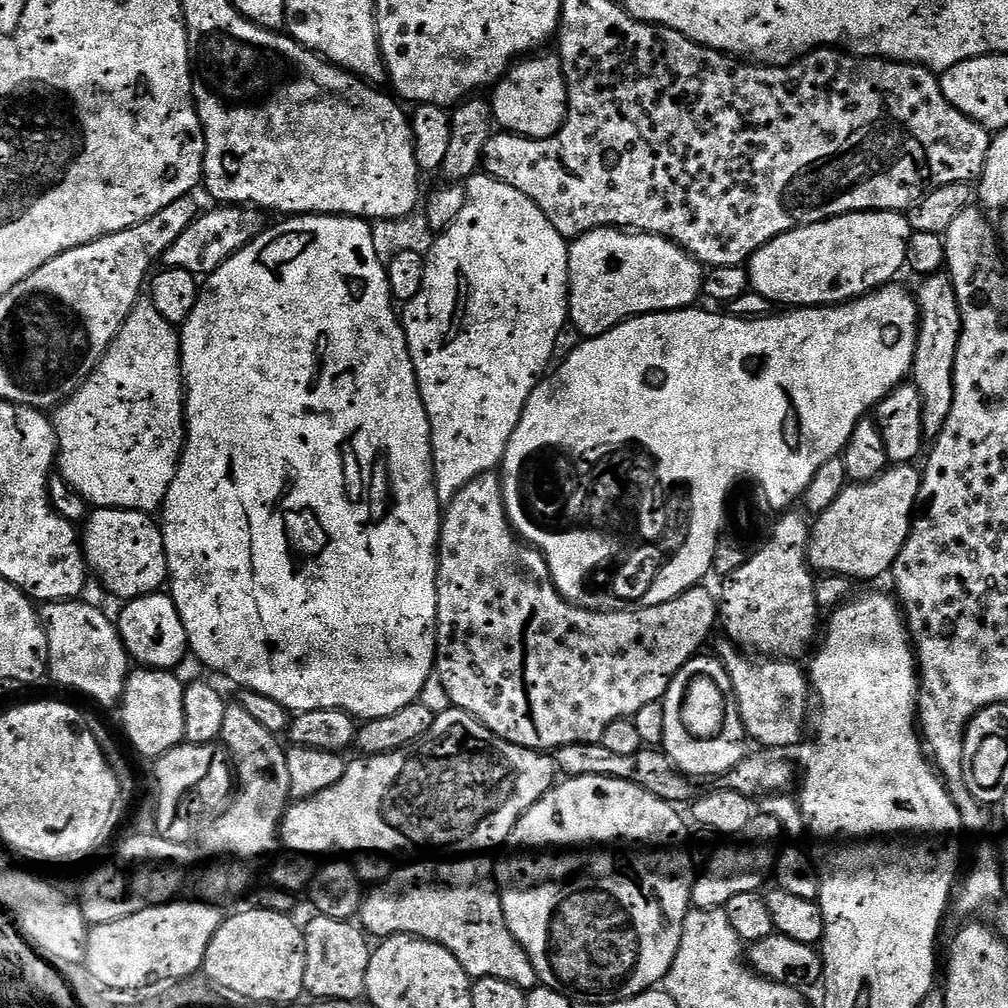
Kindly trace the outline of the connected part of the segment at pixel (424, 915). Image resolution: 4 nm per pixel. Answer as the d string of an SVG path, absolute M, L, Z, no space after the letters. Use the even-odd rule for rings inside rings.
M452 858L449 864L436 864L440 862L412 862L409 868L397 867L392 875L382 884L375 885L371 889L372 892L363 897L360 901L360 911L358 913L358 924L361 929L369 937L387 938L390 936L416 936L419 940L429 940L438 946L442 946L446 950L450 950L450 954L454 954L454 958L458 958L458 962L462 966L462 970L466 970L466 974L473 980L478 981L482 978L502 978L502 982L514 982L514 986L525 990L531 990L537 987L538 981L536 971L530 962L530 958L524 953L524 947L514 938L514 934L508 929L508 923L504 917L502 910L502 902L500 901L500 890L494 875L493 865L487 864L486 861L480 860L484 858Z

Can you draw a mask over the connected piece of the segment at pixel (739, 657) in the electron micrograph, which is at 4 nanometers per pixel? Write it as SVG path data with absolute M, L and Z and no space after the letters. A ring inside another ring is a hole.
M727 638L721 641L714 652L730 674L732 695L736 697L747 739L757 740L760 743L757 745L768 750L795 749L805 739L806 721L810 716L807 671L791 659L761 658L741 650Z

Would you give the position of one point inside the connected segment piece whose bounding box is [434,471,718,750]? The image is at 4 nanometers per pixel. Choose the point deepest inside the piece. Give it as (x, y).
(537, 671)

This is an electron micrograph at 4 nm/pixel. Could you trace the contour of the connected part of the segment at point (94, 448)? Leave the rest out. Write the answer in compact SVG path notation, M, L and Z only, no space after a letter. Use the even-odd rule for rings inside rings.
M140 302L130 310L130 314L118 330L118 334L100 360L100 365L88 375L87 380L55 409L51 417L52 428L56 431L56 450L58 453L58 475L63 478L92 508L125 508L149 514L155 513L163 505L170 490L176 468L180 465L180 454L184 451L184 378L180 374L180 337L170 322L161 320L152 310L151 303Z

